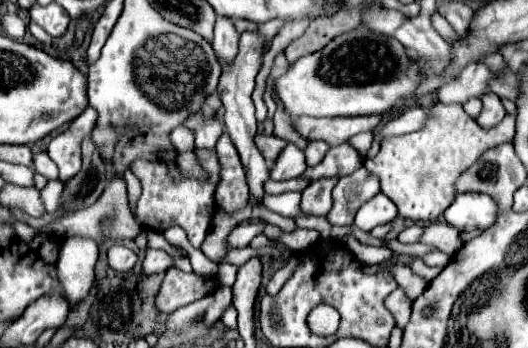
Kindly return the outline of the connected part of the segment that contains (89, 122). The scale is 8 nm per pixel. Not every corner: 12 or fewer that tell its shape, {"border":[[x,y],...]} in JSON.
{"border":[[92,107],[48,145],[50,159],[66,183],[80,171],[80,139],[98,113]]}

